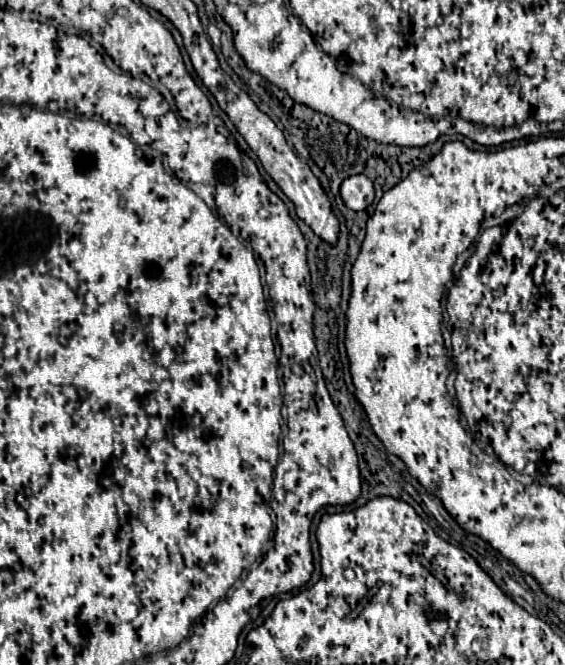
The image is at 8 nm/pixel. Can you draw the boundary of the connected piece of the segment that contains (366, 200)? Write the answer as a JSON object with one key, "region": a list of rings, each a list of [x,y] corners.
{"region":[[[353,175],[353,177],[347,177],[343,183],[341,183],[341,199],[343,203],[353,209],[353,211],[363,211],[367,209],[373,199],[375,199],[375,191],[373,191],[373,183],[365,177],[365,175]]]}

